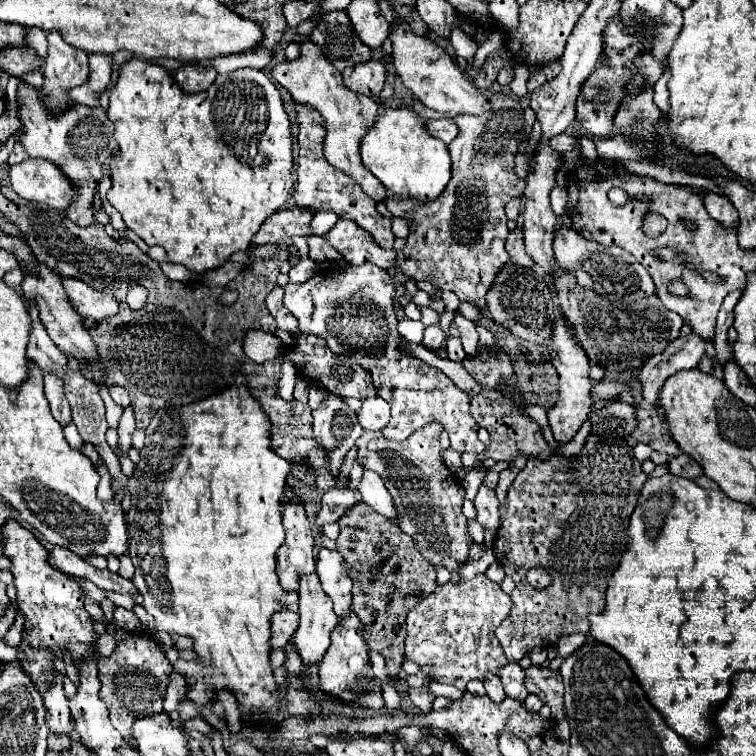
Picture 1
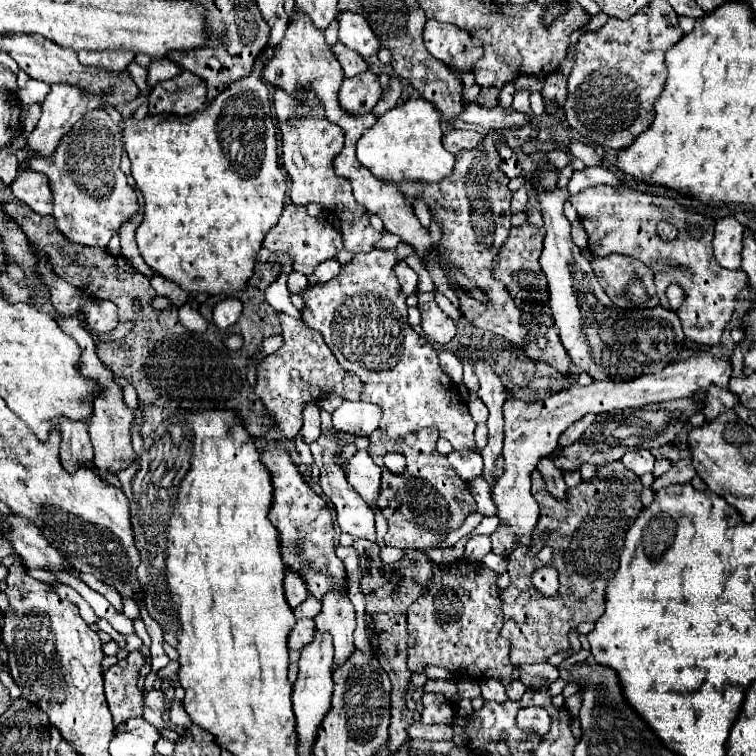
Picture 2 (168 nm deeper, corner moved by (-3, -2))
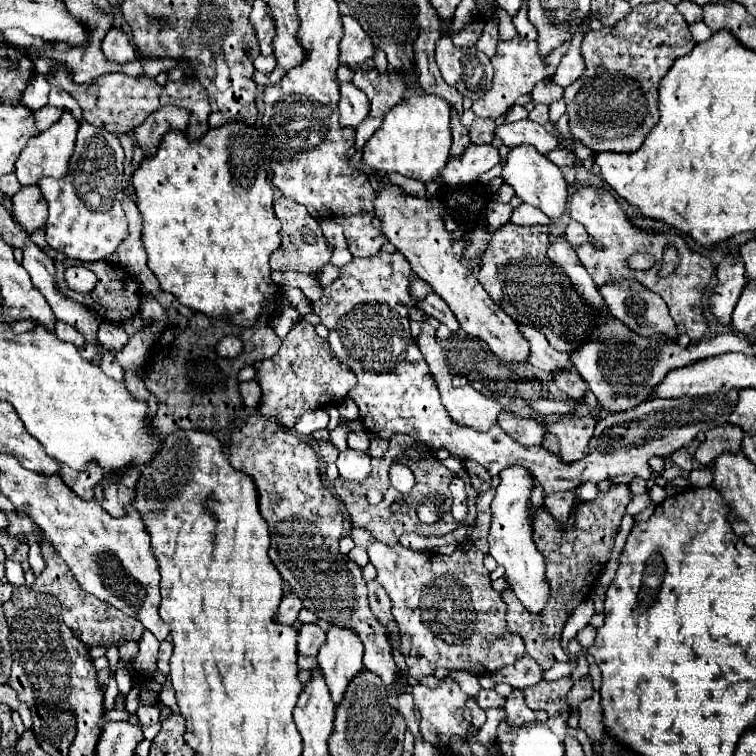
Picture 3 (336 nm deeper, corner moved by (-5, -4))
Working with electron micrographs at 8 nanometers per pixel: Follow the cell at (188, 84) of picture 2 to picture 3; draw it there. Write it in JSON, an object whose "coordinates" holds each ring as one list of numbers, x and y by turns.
{"coordinates":[[166,106,162,110,150,114,144,120,144,124,140,124,134,130,134,136,136,136,138,146,142,148,142,154,150,156,166,132,186,130,186,126,188,126,188,112,176,110,176,106]]}

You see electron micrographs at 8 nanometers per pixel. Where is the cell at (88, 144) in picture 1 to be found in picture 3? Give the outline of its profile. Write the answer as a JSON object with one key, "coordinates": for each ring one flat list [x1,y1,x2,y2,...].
{"coordinates":[[86,124,80,130,78,144,70,158,70,172,62,180,40,180,38,186,50,212,44,232,52,250,82,262,108,260,116,252,120,242,128,236,126,214,120,206,120,198,124,196,122,162,124,150,118,136,106,128]]}

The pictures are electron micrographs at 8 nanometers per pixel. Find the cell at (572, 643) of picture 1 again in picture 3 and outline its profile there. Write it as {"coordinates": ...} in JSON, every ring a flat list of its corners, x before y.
{"coordinates":[[586,626,586,628,580,630,578,636,576,636,576,640,580,642,582,648,590,648,590,646,594,644,594,638,596,638,596,630,594,630,594,626]]}

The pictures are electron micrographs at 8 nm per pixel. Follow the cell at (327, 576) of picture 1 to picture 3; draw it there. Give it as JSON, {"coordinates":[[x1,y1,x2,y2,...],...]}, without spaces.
{"coordinates":[[330,626,326,644,320,648,316,658,324,672,334,706,344,698,344,692,352,678,356,678,364,670,362,652,364,648,354,632,342,626]]}

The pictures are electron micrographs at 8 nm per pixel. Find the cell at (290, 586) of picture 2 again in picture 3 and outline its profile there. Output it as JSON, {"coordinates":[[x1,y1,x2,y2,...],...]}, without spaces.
{"coordinates":[[290,592,288,596,282,598,280,606,278,606,278,612,276,612,276,622,278,624,288,624,288,626,294,626,294,622,298,620,298,612,302,610,302,600]]}

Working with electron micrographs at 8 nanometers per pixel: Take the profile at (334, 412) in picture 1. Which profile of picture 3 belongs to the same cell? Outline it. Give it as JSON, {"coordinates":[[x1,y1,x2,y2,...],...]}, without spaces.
{"coordinates":[[494,488,480,494,476,498,476,520,470,524,472,530,468,532,468,538,456,546,452,556,440,556,434,552,416,552,406,548,390,548,386,544,380,544,374,540,366,530,352,528,350,538,356,544,362,544,370,556,370,562,374,564,378,576,376,580,386,590,386,594,392,600,392,616,398,626,400,634,400,652,406,658,410,676,420,680,424,676,434,674,436,668,456,668,466,670,474,668,482,674,492,674,506,664,516,662,524,654,524,644,520,636,514,636,508,632,506,626,506,604,500,594,496,594,490,586,490,574,484,570,484,556,488,554,488,528,490,528,490,502,494,496]]}

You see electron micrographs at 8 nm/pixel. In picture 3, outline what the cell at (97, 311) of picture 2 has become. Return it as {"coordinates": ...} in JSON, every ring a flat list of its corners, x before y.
{"coordinates":[[102,322,100,330,98,330,100,346,110,352,118,352,118,348,124,348,128,338,130,336,124,332,122,324,116,324,116,322]]}

